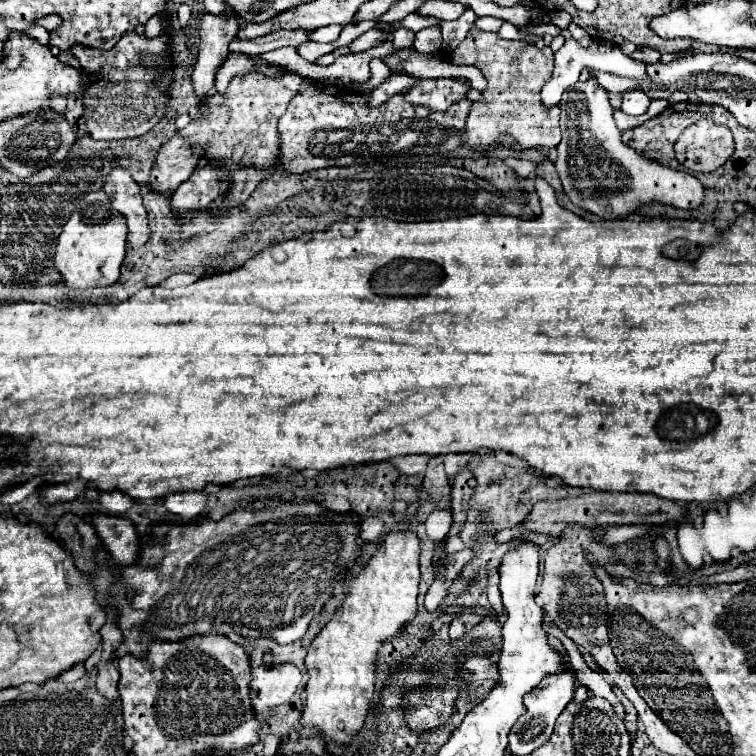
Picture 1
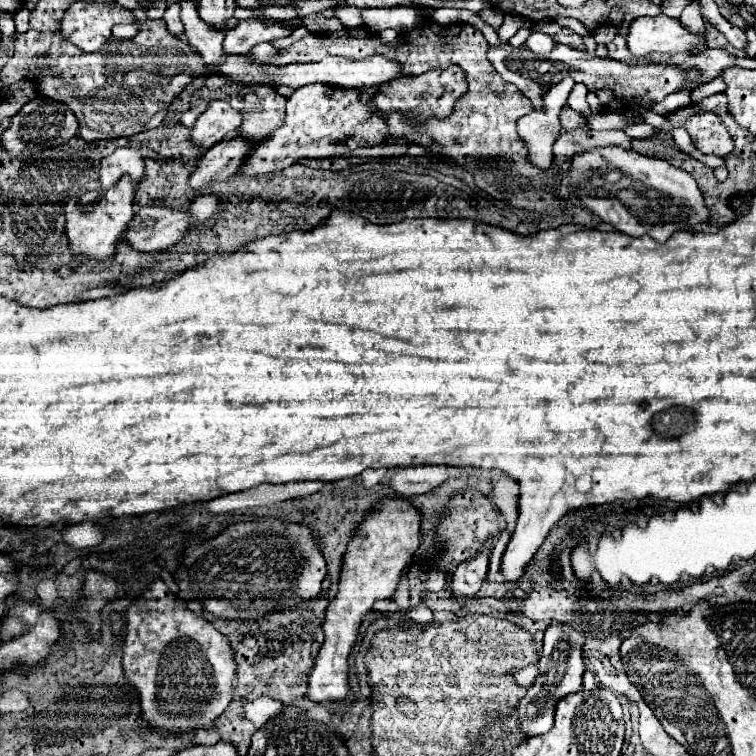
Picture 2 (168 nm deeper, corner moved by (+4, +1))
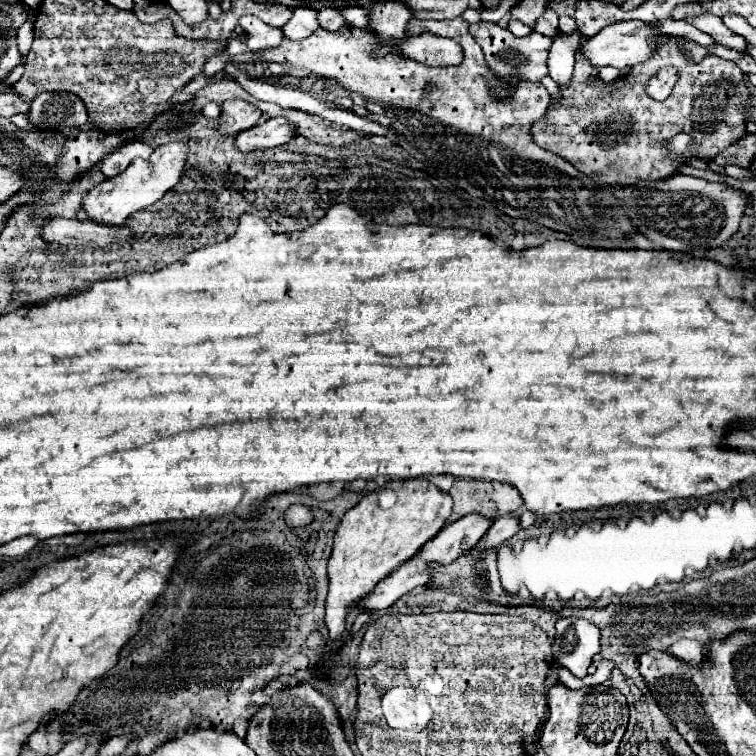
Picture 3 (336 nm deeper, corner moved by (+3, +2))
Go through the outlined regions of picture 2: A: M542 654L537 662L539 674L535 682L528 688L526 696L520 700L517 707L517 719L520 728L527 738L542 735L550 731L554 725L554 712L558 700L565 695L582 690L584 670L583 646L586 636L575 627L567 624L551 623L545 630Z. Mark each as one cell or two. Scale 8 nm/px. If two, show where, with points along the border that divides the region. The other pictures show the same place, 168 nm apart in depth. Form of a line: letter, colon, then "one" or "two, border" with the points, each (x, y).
A: one

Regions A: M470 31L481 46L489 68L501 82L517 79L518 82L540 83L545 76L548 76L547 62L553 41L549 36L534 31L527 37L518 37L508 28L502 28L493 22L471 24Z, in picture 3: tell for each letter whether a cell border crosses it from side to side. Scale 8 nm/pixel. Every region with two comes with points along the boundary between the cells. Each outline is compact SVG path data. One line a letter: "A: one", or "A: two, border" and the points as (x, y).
A: one

